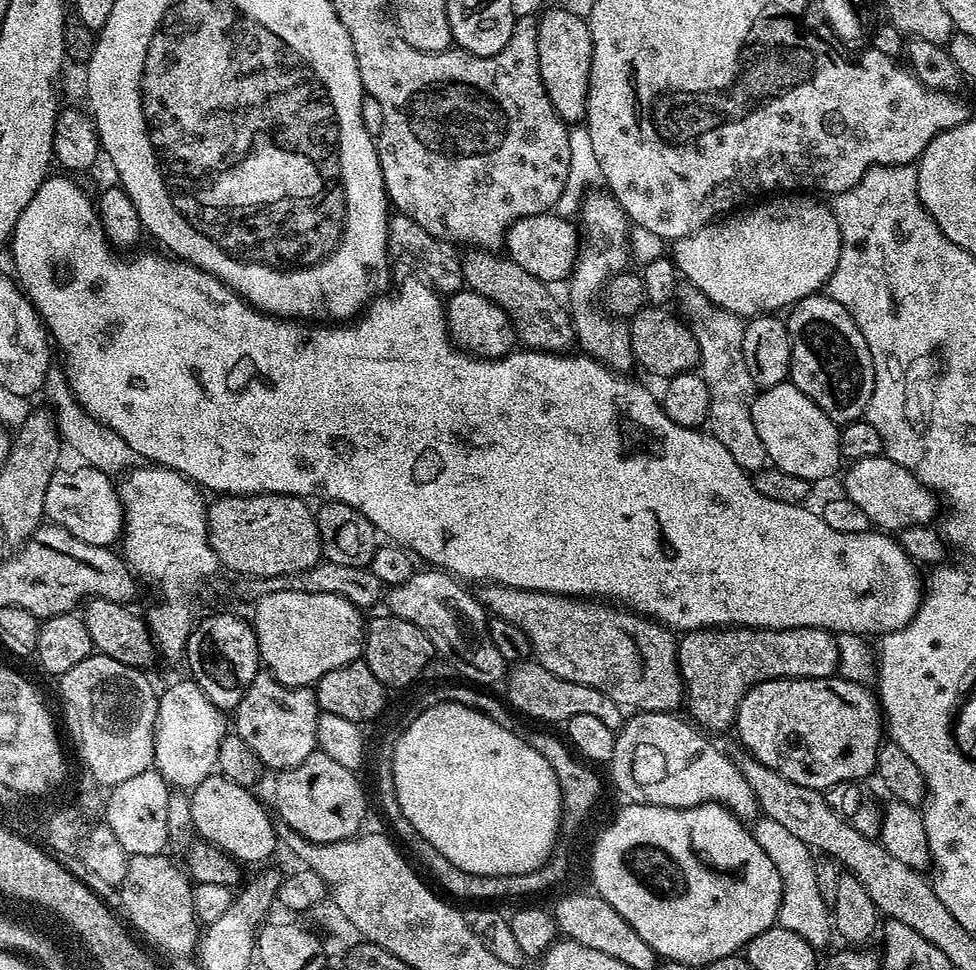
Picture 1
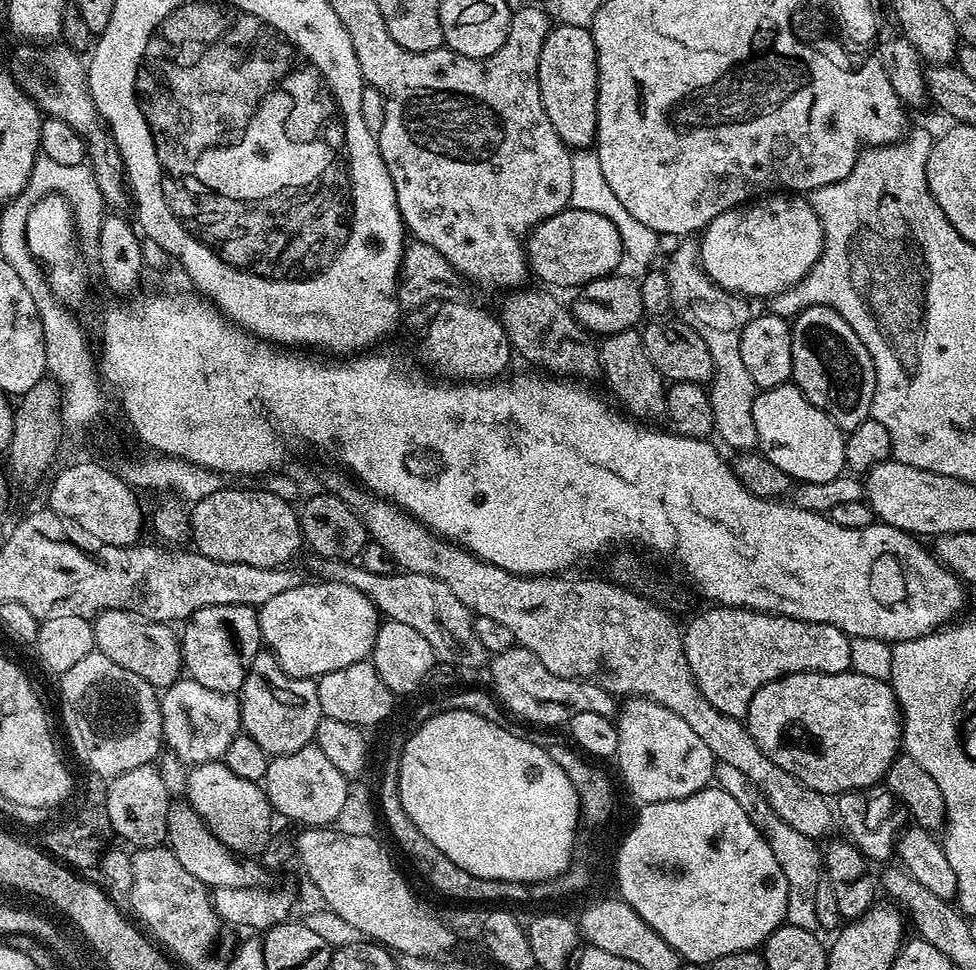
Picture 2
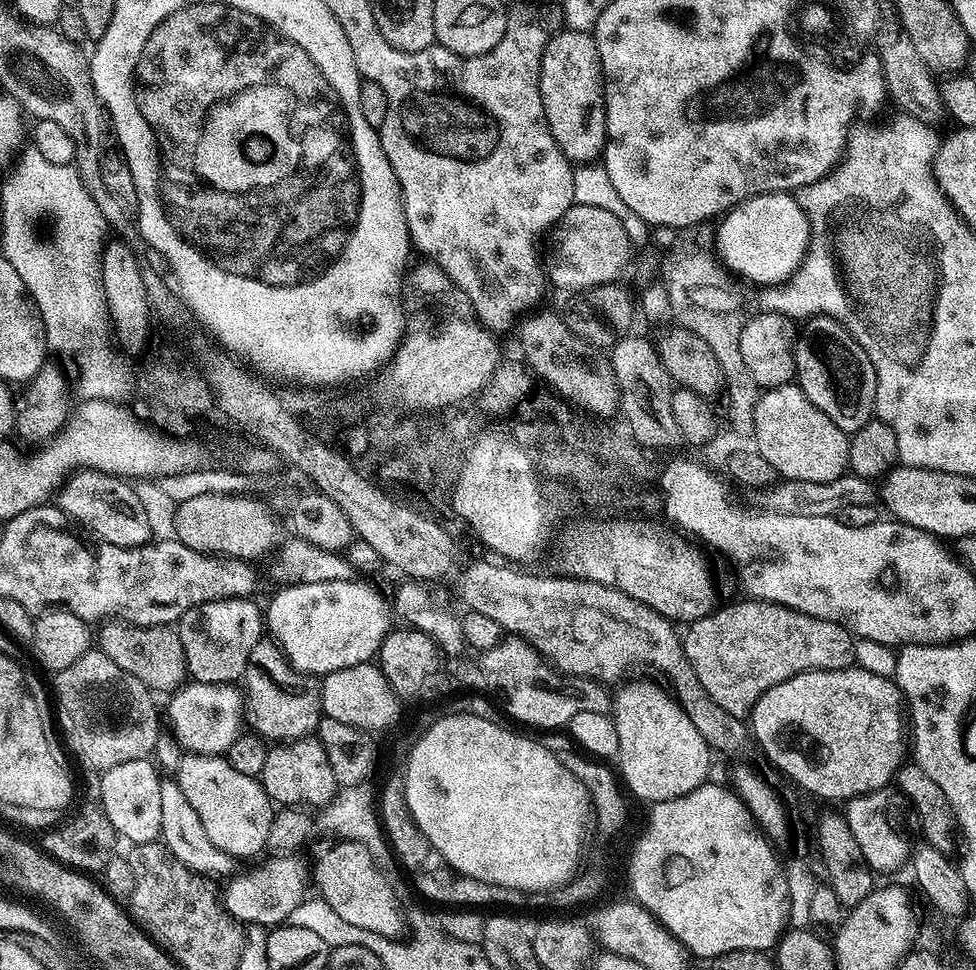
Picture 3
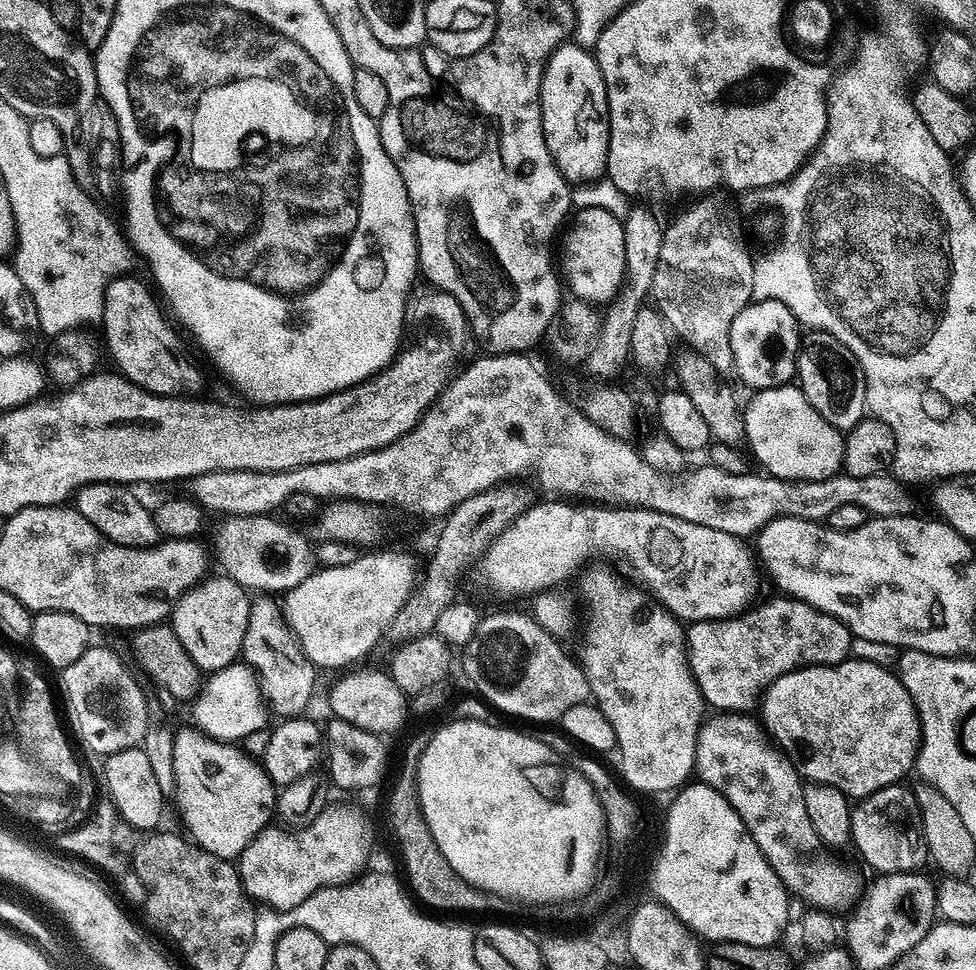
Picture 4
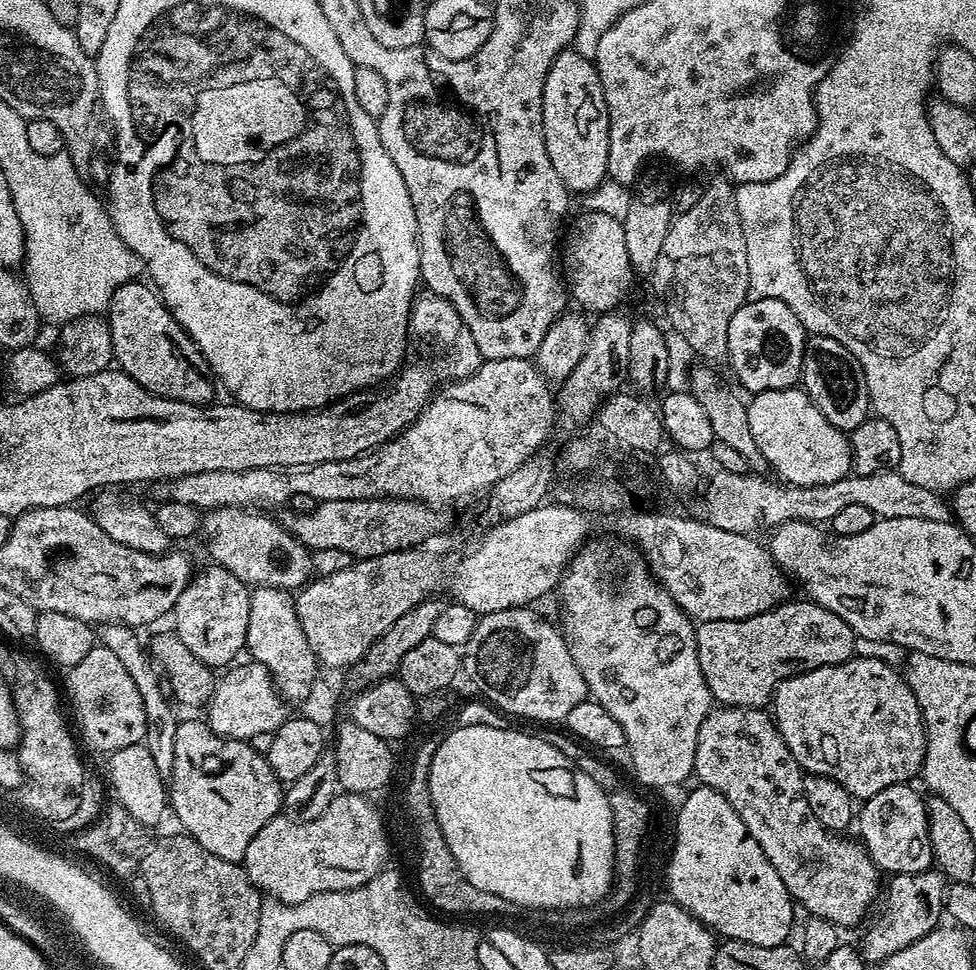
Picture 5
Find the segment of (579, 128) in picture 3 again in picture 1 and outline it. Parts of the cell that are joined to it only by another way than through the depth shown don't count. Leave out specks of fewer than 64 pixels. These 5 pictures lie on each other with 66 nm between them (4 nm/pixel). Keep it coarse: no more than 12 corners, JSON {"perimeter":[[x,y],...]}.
{"perimeter":[[567,6],[539,17],[542,86],[560,119],[588,111],[592,39]]}

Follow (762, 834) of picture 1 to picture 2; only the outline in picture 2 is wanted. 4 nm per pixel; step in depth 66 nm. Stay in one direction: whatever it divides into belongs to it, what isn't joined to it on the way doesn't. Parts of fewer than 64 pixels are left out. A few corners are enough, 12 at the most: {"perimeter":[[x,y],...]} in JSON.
{"perimeter":[[742,770],[718,784],[768,840],[788,883],[787,923],[815,929],[817,841],[786,826]]}

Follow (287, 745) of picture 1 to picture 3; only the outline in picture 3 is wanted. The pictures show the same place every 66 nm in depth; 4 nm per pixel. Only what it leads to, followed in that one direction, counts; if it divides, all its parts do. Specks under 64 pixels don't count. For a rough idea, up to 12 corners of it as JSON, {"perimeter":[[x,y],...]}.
{"perimeter":[[261,638],[242,677],[246,724],[269,742],[319,729],[320,685]]}

